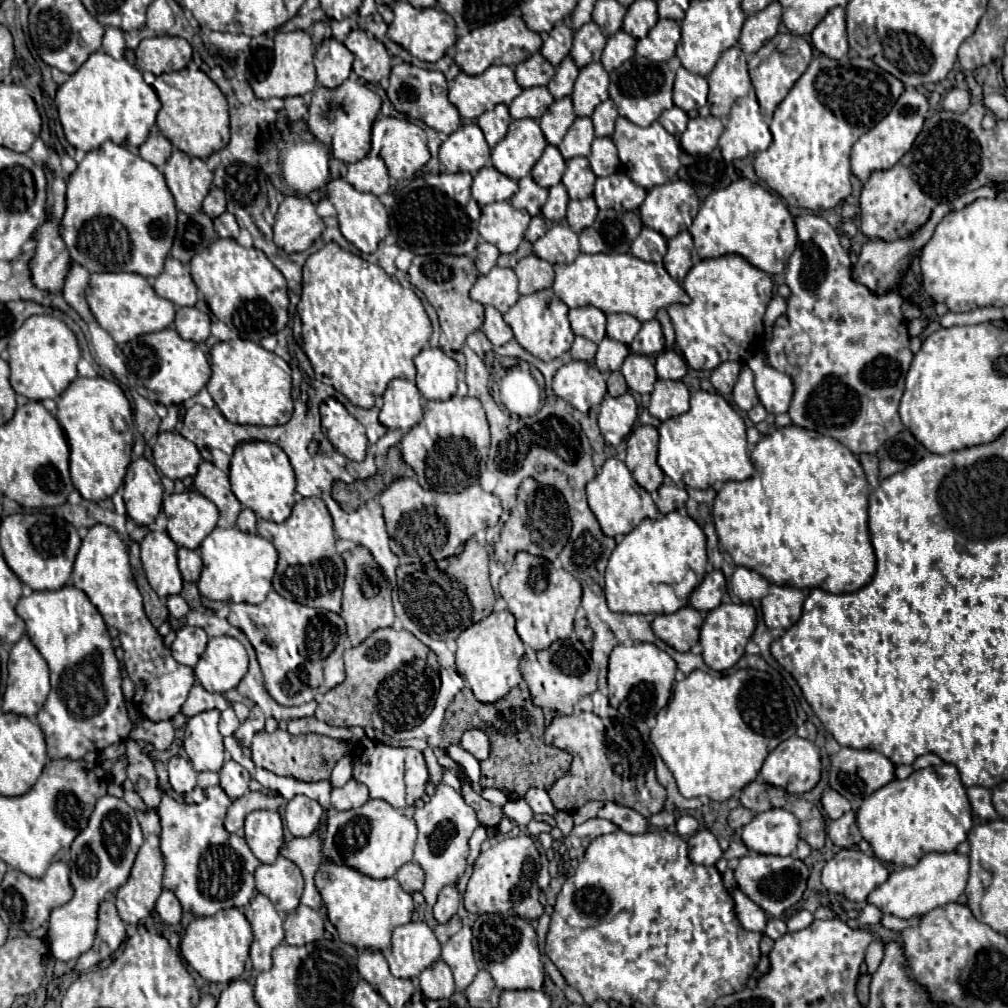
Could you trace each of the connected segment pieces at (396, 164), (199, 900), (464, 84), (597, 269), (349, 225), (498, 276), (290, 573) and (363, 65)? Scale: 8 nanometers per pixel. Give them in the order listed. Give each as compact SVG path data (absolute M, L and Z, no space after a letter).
M379 117L372 127L371 149L381 149L380 156L383 157L389 175L393 179L411 179L427 161L429 161L429 149L427 149L427 137L425 131L405 119L395 117Z
M155 761L159 777L159 817L161 817L161 851L165 857L163 887L179 899L183 911L195 917L209 917L221 909L245 907L255 897L253 873L261 861L251 853L243 837L231 835L224 827L227 809L232 800L218 785L205 789L205 799L199 805L179 805L163 791L163 763Z
M491 65L485 73L475 77L459 73L449 89L449 101L463 119L473 121L499 103L509 105L521 91L513 67Z
M581 253L569 265L555 265L553 291L571 309L583 307L583 305L595 305L605 315L629 313L639 321L655 319L657 311L667 305L673 305L673 303L689 305L691 301L685 289L673 277L669 277L669 273L663 267L641 261L631 253L623 253L623 255L621 253L597 253L597 255Z
M333 179L327 183L327 191L329 191L329 201L335 205L337 209L337 219L339 219L339 229L343 233L343 237L347 241L351 241L359 251L363 253L375 253L377 245L389 233L389 214L383 207L383 203L379 201L377 195L373 193L361 193L357 189L353 189L353 185L349 185L345 179Z
M493 267L487 275L479 275L473 289L471 299L481 305L493 305L501 313L507 313L519 299L517 277L513 269Z
M307 497L295 503L293 513L283 523L259 521L257 533L271 541L279 553L277 573L273 577L273 589L291 601L333 611L341 611L341 589L345 581L345 563L335 549L333 519L325 503L319 497Z
M353 29L345 39L345 47L353 53L353 71L361 79L376 84L383 77L389 77L391 57L381 41L367 37L361 29Z

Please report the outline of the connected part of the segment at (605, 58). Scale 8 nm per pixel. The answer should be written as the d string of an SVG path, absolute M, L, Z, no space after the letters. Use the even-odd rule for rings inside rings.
M617 31L615 35L611 35L607 39L607 45L601 55L603 67L607 71L613 71L619 65L623 65L627 59L631 59L635 55L635 45L637 45L637 41L625 31Z

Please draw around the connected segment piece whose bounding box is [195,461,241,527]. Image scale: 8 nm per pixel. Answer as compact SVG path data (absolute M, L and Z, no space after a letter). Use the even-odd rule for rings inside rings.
M203 461L195 475L195 489L217 505L221 517L229 523L229 527L235 525L235 521L241 513L241 503L233 495L229 477L225 471L221 471L219 467L215 467L209 461Z

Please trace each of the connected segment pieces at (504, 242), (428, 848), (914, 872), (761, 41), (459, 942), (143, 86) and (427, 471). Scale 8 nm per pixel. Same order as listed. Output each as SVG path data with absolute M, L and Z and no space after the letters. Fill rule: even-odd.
M499 201L483 207L479 235L487 243L493 243L501 253L515 253L529 221L531 215L527 211L511 207L509 201Z
M411 739L411 741L395 741L393 745L409 745L419 749L425 755L427 767L429 767L429 777L433 783L437 783L437 793L429 799L429 803L425 803L423 807L419 807L415 811L415 823L419 829L419 837L417 837L417 845L415 845L415 863L421 865L421 869L425 871L425 887L423 887L423 897L427 905L433 905L437 901L437 893L445 887L445 885L453 885L457 879L463 877L465 869L467 869L467 857L469 857L469 837L471 833L477 829L479 821L477 821L477 813L473 807L469 807L465 803L465 799L461 797L461 793L457 793L451 787L445 787L439 777L435 777L435 773L441 773L443 767L437 763L437 757L433 753L433 749L427 745L425 739Z
M957 851L951 853L925 853L917 865L903 867L893 871L885 885L879 885L869 897L867 903L873 903L883 913L891 913L901 919L911 919L913 915L925 915L935 907L955 903L957 897L965 891L969 873L969 857Z
M777 1L765 7L763 11L749 15L741 29L741 39L739 39L741 49L747 55L761 49L771 37L775 37L775 33L779 31L779 23L781 23L781 5Z
M467 925L443 945L441 959L451 967L457 991L465 991L479 971L471 949L471 929Z
M95 51L81 69L57 89L55 103L67 141L81 151L99 149L105 141L139 147L145 143L161 109L155 89L143 81L137 67L129 65L125 59L117 61L101 51Z
M451 397L449 401L427 401L425 417L401 441L401 455L417 473L423 489L459 493L477 483L489 453L489 425L485 409L475 397Z

